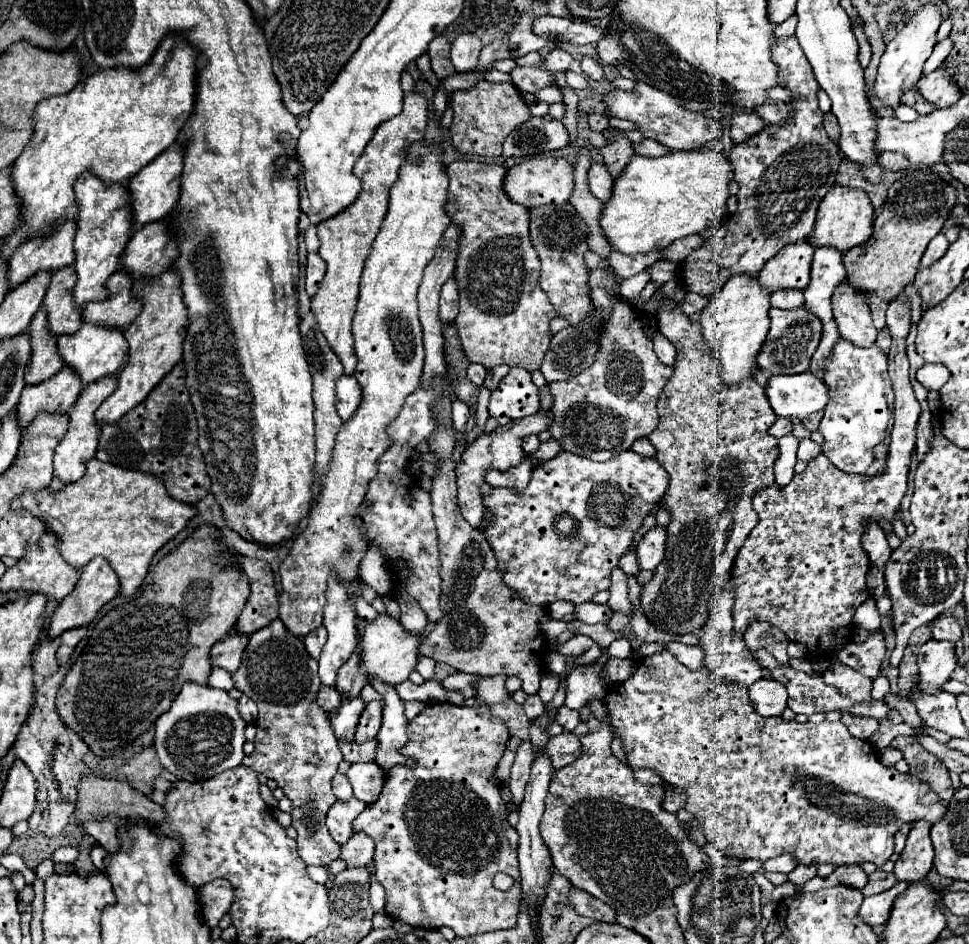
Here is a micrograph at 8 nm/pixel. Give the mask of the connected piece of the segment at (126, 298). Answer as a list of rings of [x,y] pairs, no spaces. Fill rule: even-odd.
[[[117,271],[107,279],[109,297],[101,303],[89,303],[83,307],[83,321],[91,325],[107,325],[125,329],[139,315],[139,301],[131,297],[131,279]]]

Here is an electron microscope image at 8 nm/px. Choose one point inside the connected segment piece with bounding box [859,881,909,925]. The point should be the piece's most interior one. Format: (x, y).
(874, 910)

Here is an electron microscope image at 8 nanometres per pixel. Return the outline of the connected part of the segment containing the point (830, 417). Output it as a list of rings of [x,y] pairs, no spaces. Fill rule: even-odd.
[[[841,337],[825,359],[823,381],[831,391],[819,423],[819,433],[825,437],[823,453],[835,467],[847,473],[877,475],[885,463],[887,435],[893,423],[893,389],[887,375],[887,355],[877,345],[863,349]]]

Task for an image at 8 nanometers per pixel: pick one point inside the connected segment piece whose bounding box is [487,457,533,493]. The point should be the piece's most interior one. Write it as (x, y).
(516, 479)

